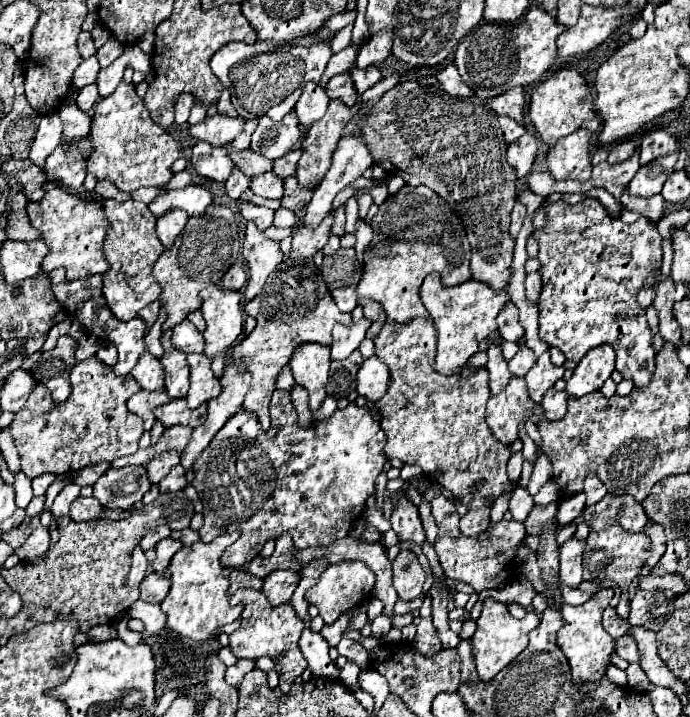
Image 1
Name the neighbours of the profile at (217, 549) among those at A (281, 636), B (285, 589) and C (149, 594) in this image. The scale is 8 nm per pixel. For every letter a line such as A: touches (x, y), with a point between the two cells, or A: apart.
A: touches (236, 604)
B: apart
C: touches (169, 588)

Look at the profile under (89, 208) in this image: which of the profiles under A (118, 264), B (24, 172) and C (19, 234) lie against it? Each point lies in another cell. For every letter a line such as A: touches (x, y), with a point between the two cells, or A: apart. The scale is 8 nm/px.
A: touches (105, 238)
B: touches (43, 196)
C: touches (31, 222)

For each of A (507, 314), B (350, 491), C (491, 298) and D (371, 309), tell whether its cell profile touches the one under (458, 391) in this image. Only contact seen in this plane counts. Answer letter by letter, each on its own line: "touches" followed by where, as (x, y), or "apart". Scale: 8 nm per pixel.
A: apart
B: touches (385, 441)
C: touches (436, 353)
D: touches (378, 331)

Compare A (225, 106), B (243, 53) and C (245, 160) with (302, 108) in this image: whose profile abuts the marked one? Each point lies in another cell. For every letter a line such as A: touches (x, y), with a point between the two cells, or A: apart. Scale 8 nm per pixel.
A: apart
B: touches (302, 92)
C: apart

